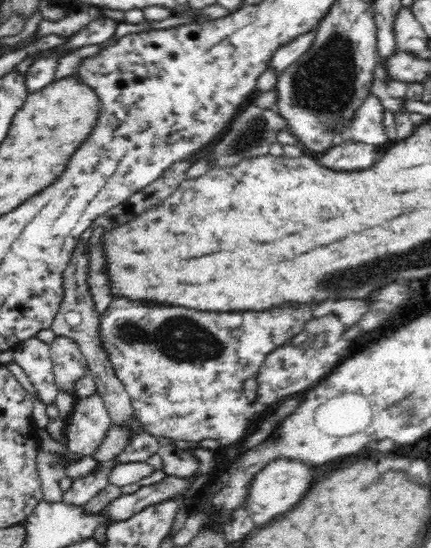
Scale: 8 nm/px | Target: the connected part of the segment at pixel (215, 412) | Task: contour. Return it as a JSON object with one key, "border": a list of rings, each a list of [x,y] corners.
{"border":[[[115,295],[107,310],[100,313],[99,323],[99,339],[101,345],[107,352],[109,361],[113,364],[114,374],[117,379],[123,383],[125,390],[128,392],[132,410],[136,420],[141,422],[140,426],[144,428],[150,435],[164,436],[174,440],[186,440],[187,442],[200,442],[205,438],[213,438],[221,444],[222,448],[235,449],[235,446],[243,439],[249,420],[255,418],[255,412],[249,403],[247,396],[244,395],[243,383],[248,378],[253,378],[259,372],[259,368],[263,366],[265,357],[279,346],[284,346],[289,340],[293,339],[297,334],[301,334],[306,322],[309,322],[315,316],[315,310],[319,309],[319,304],[304,304],[295,305],[289,303],[288,305],[270,308],[264,311],[244,310],[244,311],[227,311],[226,313],[200,311],[183,306],[163,306],[163,304],[143,301],[135,301],[127,299],[123,296]]]}

